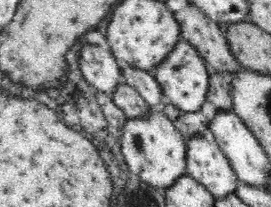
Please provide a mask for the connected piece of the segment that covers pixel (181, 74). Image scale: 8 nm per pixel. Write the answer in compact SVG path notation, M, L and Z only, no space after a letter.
M184 41L176 43L174 49L154 67L152 74L170 104L186 113L200 111L200 105L206 101L208 94L210 73L194 46Z

